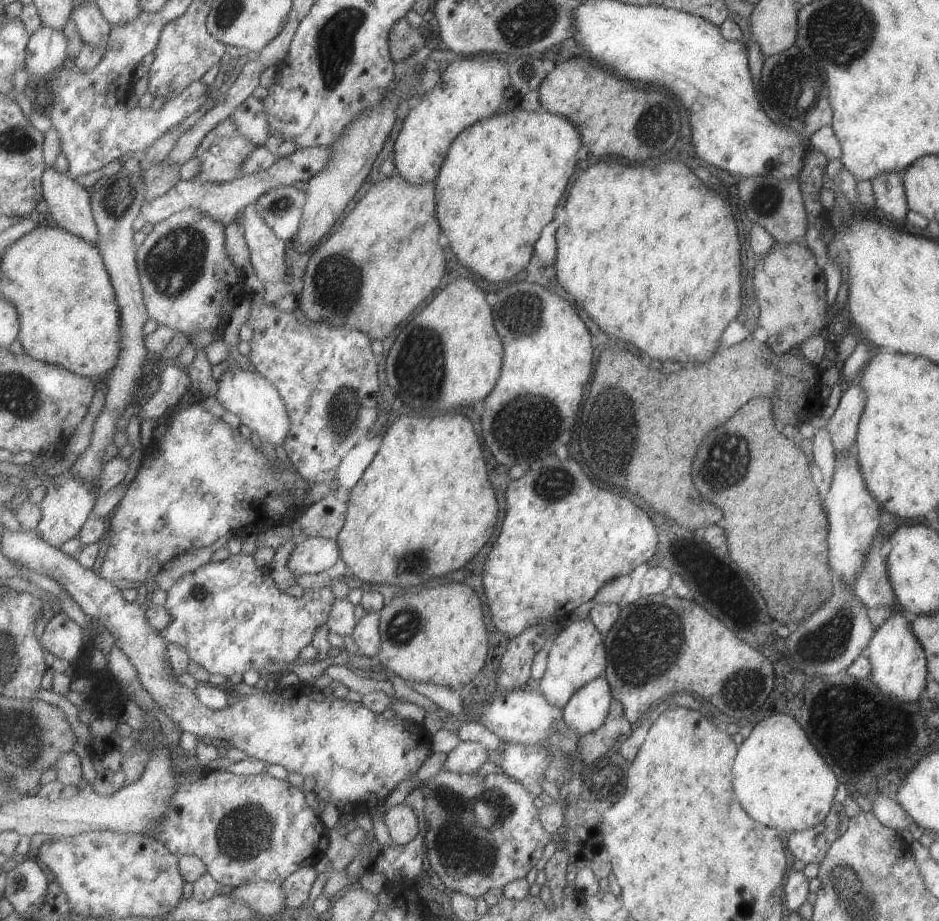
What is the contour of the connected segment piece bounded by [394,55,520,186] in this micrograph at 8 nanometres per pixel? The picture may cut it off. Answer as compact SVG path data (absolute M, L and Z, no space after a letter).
M475 55L459 57L442 72L434 89L429 94L422 96L418 105L410 111L395 142L396 172L403 175L406 182L419 186L419 184L436 181L443 164L448 159L449 150L461 132L481 122L487 116L493 116L493 114L497 116L497 112L507 114L518 107L520 95L513 86L508 66L509 61L495 58L495 56Z

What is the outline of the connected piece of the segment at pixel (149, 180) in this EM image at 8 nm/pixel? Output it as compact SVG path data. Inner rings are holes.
M163 164L145 169L140 174L145 180L146 202L153 202L155 198L165 196L169 190L181 182L181 166L179 164Z

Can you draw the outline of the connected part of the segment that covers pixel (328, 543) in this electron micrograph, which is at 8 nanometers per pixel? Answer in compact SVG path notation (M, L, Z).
M315 537L301 539L289 560L289 570L303 576L323 573L342 560L340 544L336 539Z

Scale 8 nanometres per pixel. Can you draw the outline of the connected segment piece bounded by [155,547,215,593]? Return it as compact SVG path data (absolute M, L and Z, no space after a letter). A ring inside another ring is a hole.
M210 547L196 548L195 550L190 550L173 558L171 562L167 563L167 566L159 572L155 580L155 584L159 586L166 593L173 588L173 584L177 584L177 580L189 572L195 572L199 570L201 566L209 564L211 562L211 556L215 554L215 550Z

